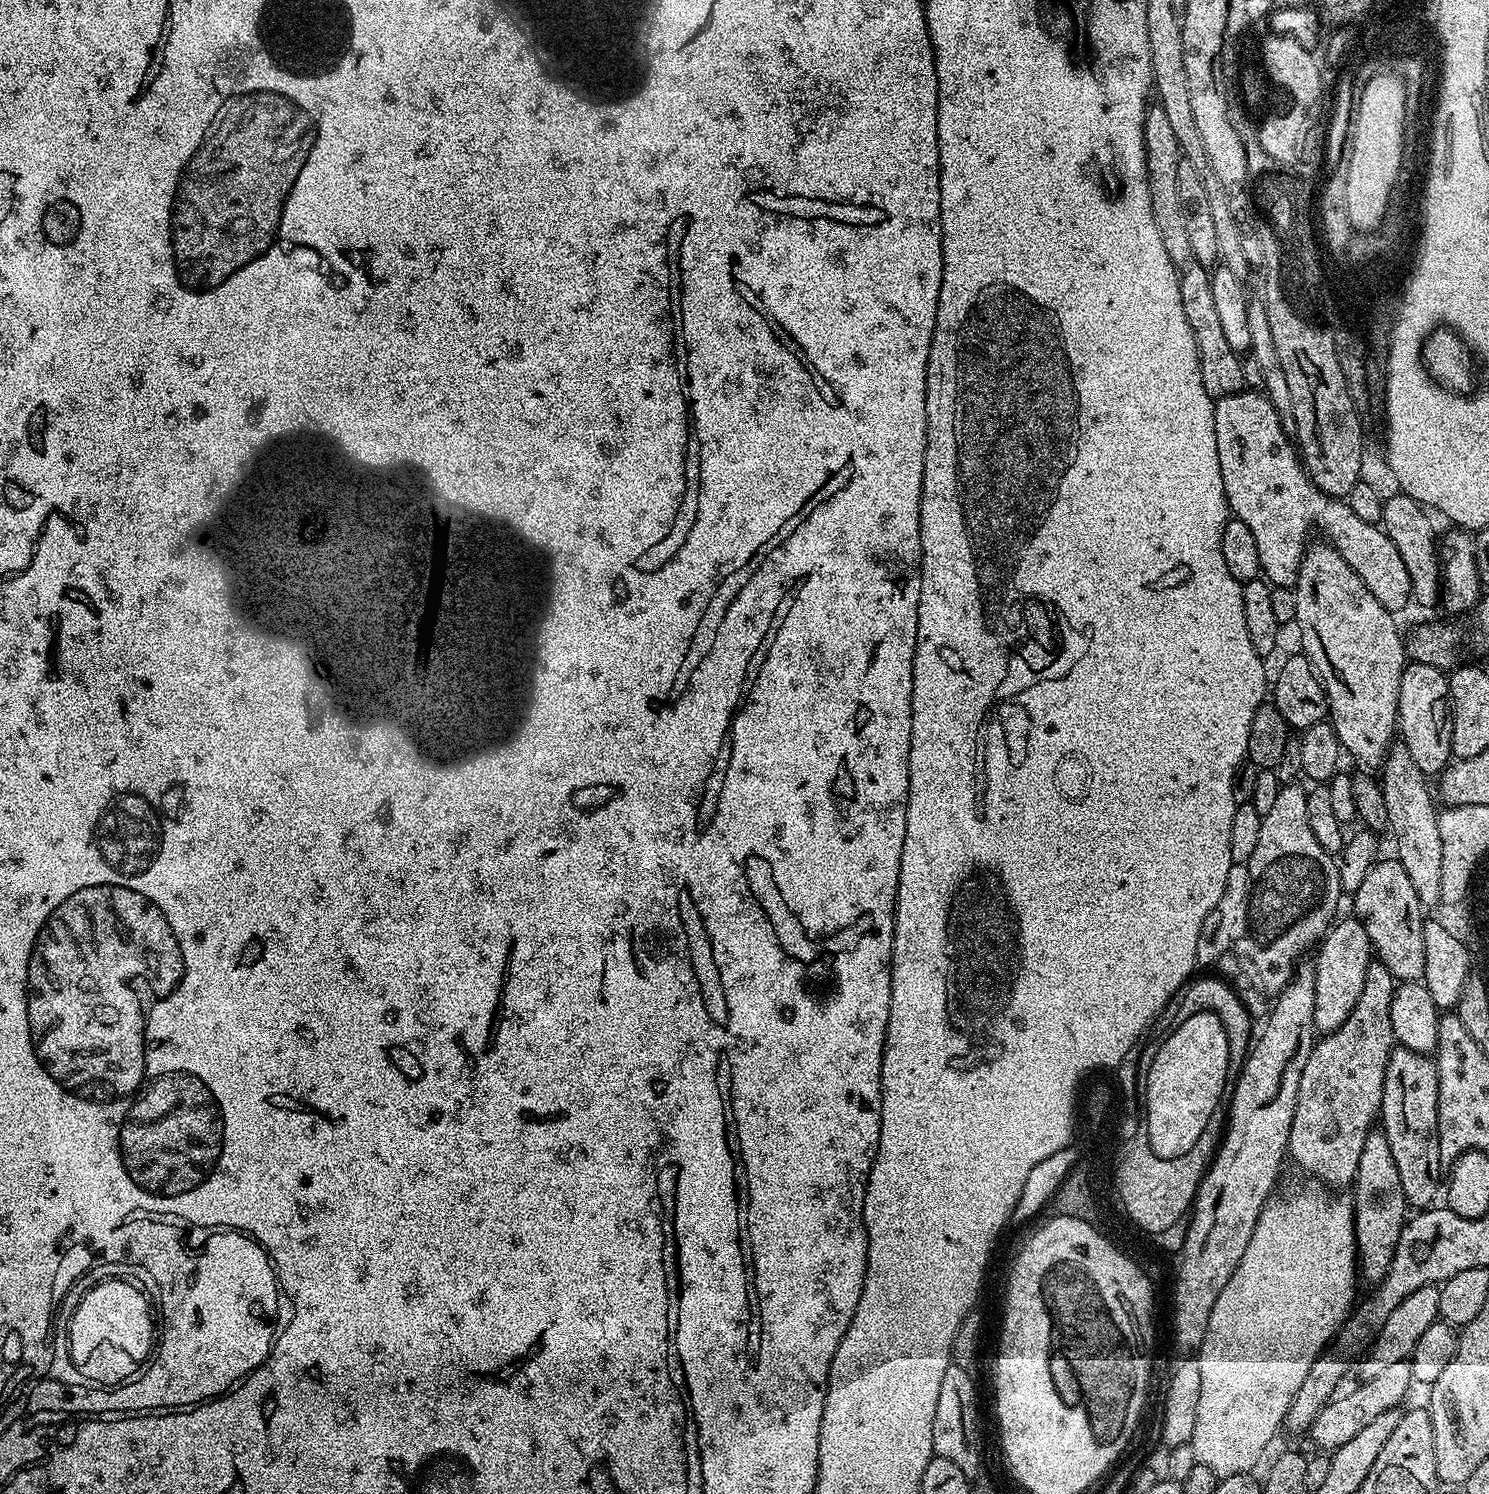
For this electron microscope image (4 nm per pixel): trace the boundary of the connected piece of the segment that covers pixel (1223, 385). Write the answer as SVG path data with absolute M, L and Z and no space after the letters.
M1195 262L1189 263L1180 272L1180 293L1182 294L1182 310L1186 310L1190 330L1194 334L1200 351L1200 373L1202 374L1202 386L1206 386L1206 394L1210 394L1213 401L1218 401L1223 396L1233 396L1235 392L1245 391L1246 364L1240 361L1243 360L1241 353L1232 349L1230 341L1222 330L1214 306L1214 290L1209 269Z

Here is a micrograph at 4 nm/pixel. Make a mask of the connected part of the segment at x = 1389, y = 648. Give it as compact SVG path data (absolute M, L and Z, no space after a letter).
M1327 542L1312 544L1303 549L1300 569L1296 579L1296 619L1294 628L1300 631L1303 655L1312 663L1312 669L1322 682L1328 699L1328 716L1340 739L1340 747L1356 760L1365 764L1365 769L1376 770L1384 763L1384 756L1394 743L1398 732L1398 698L1400 683L1406 667L1406 640L1400 636L1397 617L1366 590L1366 582L1354 574L1354 570Z

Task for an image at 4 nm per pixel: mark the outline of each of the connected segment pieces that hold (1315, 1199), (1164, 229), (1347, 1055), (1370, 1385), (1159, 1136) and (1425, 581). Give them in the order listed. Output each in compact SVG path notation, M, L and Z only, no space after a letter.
M1316 1182L1308 1183L1312 1184L1300 1184L1297 1186L1297 1188L1290 1189L1289 1192L1282 1193L1283 1191L1281 1191L1279 1194L1273 1195L1271 1199L1269 1199L1268 1203L1265 1204L1264 1209L1260 1211L1260 1217L1254 1226L1254 1234L1250 1234L1250 1242L1246 1246L1246 1254L1242 1254L1242 1258L1238 1262L1238 1270L1234 1270L1234 1274L1230 1278L1230 1282L1226 1282L1226 1286L1222 1290L1222 1294L1218 1294L1218 1302L1214 1302L1214 1310L1210 1314L1208 1329L1206 1330L1204 1340L1198 1349L1198 1361L1200 1363L1201 1370L1201 1393L1198 1397L1197 1421L1194 1424L1194 1432L1190 1445L1192 1447L1193 1454L1196 1456L1197 1465L1203 1466L1203 1464L1216 1464L1216 1472L1218 1474L1217 1477L1220 1478L1233 1476L1234 1474L1248 1474L1253 1471L1252 1467L1259 1462L1260 1455L1267 1450L1268 1443L1275 1438L1276 1431L1281 1431L1286 1410L1290 1410L1290 1402L1294 1398L1294 1394L1298 1394L1298 1386L1302 1386L1302 1382L1306 1382L1306 1374L1310 1374L1310 1366L1319 1356L1321 1356L1325 1349L1329 1347L1330 1341L1333 1339L1333 1337L1335 1337L1336 1333L1340 1331L1340 1325L1348 1319L1354 1307L1354 1301L1357 1299L1356 1272L1358 1276L1358 1253L1356 1251L1356 1227L1352 1221L1353 1205L1349 1203L1349 1201L1347 1204L1347 1202L1344 1200L1331 1200L1331 1198L1328 1197L1329 1189L1327 1187L1321 1186Z
M1159 106L1149 107L1144 115L1144 149L1146 150L1146 170L1150 190L1150 210L1154 210L1154 226L1162 237L1162 246L1170 254L1173 264L1184 266L1193 259L1190 237L1186 231L1186 217L1182 215L1182 202L1178 202L1178 166L1182 155L1179 142L1174 138L1166 113Z
M1372 962L1366 970L1361 997L1350 1011L1349 1017L1334 1031L1321 1035L1312 1045L1310 1058L1306 1058L1302 1078L1298 1082L1298 1102L1288 1139L1288 1156L1321 1185L1351 1185L1355 1181L1358 1158L1362 1158L1362 1146L1369 1132L1373 1131L1375 1124L1372 1123L1377 1123L1382 1090L1386 1082L1386 1062L1394 1047L1390 1026L1390 1002L1396 993L1397 983L1396 977L1390 974L1390 970L1386 970L1384 964Z
M1408 1360L1390 1362L1385 1364L1382 1370L1378 1370L1378 1374L1367 1377L1363 1382L1365 1384L1361 1388L1329 1400L1326 1407L1318 1414L1318 1418L1314 1418L1310 1437L1312 1436L1313 1442L1320 1447L1317 1449L1335 1450L1346 1446L1346 1442L1350 1442L1350 1438L1354 1438L1354 1434L1359 1434L1365 1426L1370 1426L1374 1418L1386 1414L1386 1410L1391 1408L1400 1408L1408 1387L1413 1387L1414 1384L1411 1363Z
M1199 1012L1179 1021L1175 1026L1177 1028L1165 1040L1159 1041L1160 1049L1150 1065L1148 1077L1142 1083L1142 1104L1147 1108L1149 1118L1149 1144L1154 1154L1163 1160L1186 1154L1194 1146L1194 1142L1198 1142L1202 1130L1206 1130L1206 1122L1210 1122L1214 1106L1218 1106L1225 1099L1226 1089L1230 1084L1227 1080L1230 1046L1223 1019L1215 1012Z
M1403 494L1388 496L1382 510L1382 527L1384 533L1394 542L1399 556L1410 574L1412 600L1424 608L1432 608L1442 600L1442 560L1436 557L1436 532L1432 529L1432 520L1427 516L1425 505Z

